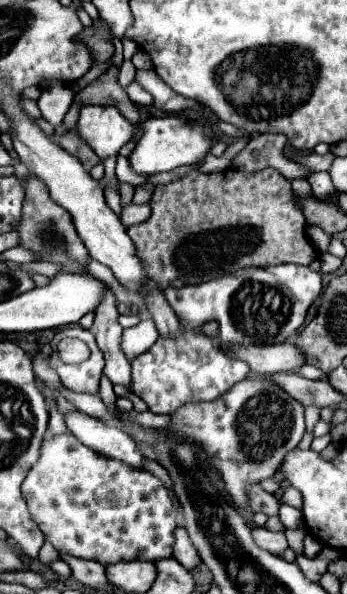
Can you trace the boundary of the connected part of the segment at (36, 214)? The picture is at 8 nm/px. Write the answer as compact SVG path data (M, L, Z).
M30 177L24 183L24 191L26 191L26 199L22 207L22 219L20 219L20 227L16 227L22 241L20 245L38 253L42 261L62 263L64 265L62 271L86 271L84 261L88 259L88 251L82 239L76 235L76 229L72 227L72 217L68 215L68 211L64 211L64 207L60 207L56 201L52 201L52 197L48 195L46 183L36 177Z

